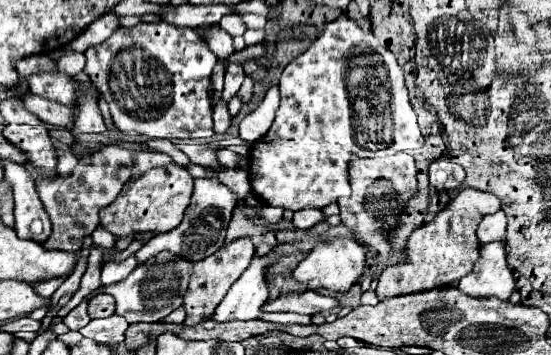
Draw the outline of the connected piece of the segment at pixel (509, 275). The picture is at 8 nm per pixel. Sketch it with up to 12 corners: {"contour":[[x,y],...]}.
{"contour":[[481,245],[473,273],[459,281],[471,297],[509,299],[515,289],[507,245]]}

